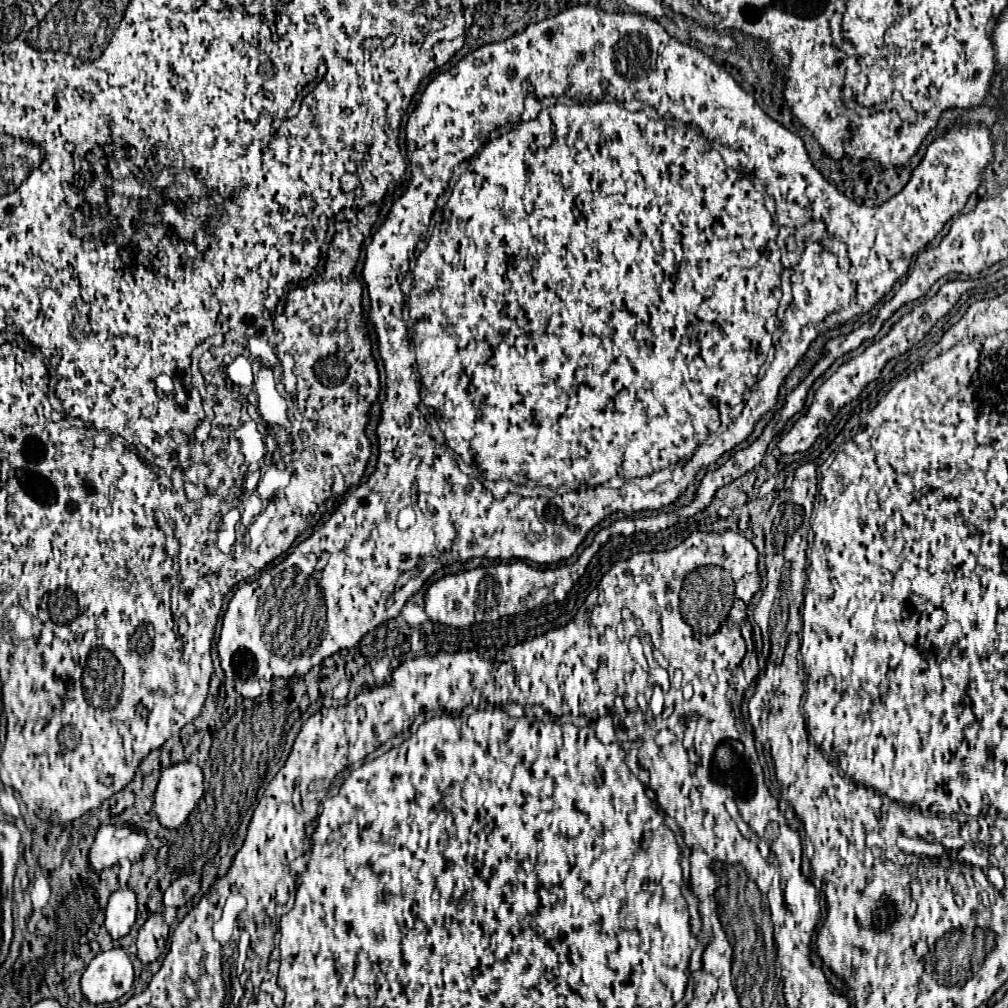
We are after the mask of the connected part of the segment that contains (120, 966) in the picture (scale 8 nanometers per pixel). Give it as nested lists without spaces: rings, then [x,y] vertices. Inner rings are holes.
[[[121,947],[99,953],[81,977],[81,991],[91,1003],[111,1003],[133,985],[133,965]]]

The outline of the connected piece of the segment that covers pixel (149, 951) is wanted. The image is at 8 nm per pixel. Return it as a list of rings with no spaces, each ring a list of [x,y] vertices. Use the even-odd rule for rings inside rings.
[[[153,913],[145,925],[139,929],[139,937],[137,937],[137,957],[143,963],[151,963],[155,961],[163,949],[165,949],[165,941],[169,937],[169,925],[165,923],[161,913]]]

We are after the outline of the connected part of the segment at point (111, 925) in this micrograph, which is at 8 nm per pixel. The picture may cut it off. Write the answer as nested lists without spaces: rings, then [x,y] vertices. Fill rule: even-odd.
[[[125,887],[115,891],[109,897],[107,909],[105,909],[105,927],[113,939],[121,939],[131,931],[131,925],[135,923],[137,915],[137,899],[135,893]]]

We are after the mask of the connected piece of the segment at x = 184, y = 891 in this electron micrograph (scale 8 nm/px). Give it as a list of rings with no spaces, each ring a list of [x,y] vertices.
[[[189,873],[175,879],[165,891],[165,897],[163,897],[165,907],[175,907],[175,909],[183,907],[199,891],[199,883],[201,883],[199,873]]]

